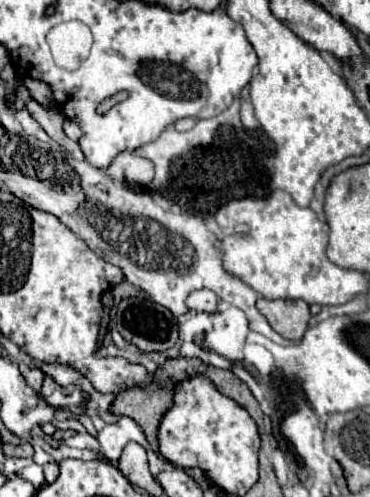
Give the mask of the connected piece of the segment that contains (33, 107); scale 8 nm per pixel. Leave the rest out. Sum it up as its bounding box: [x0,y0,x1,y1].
[26,99,84,161]

